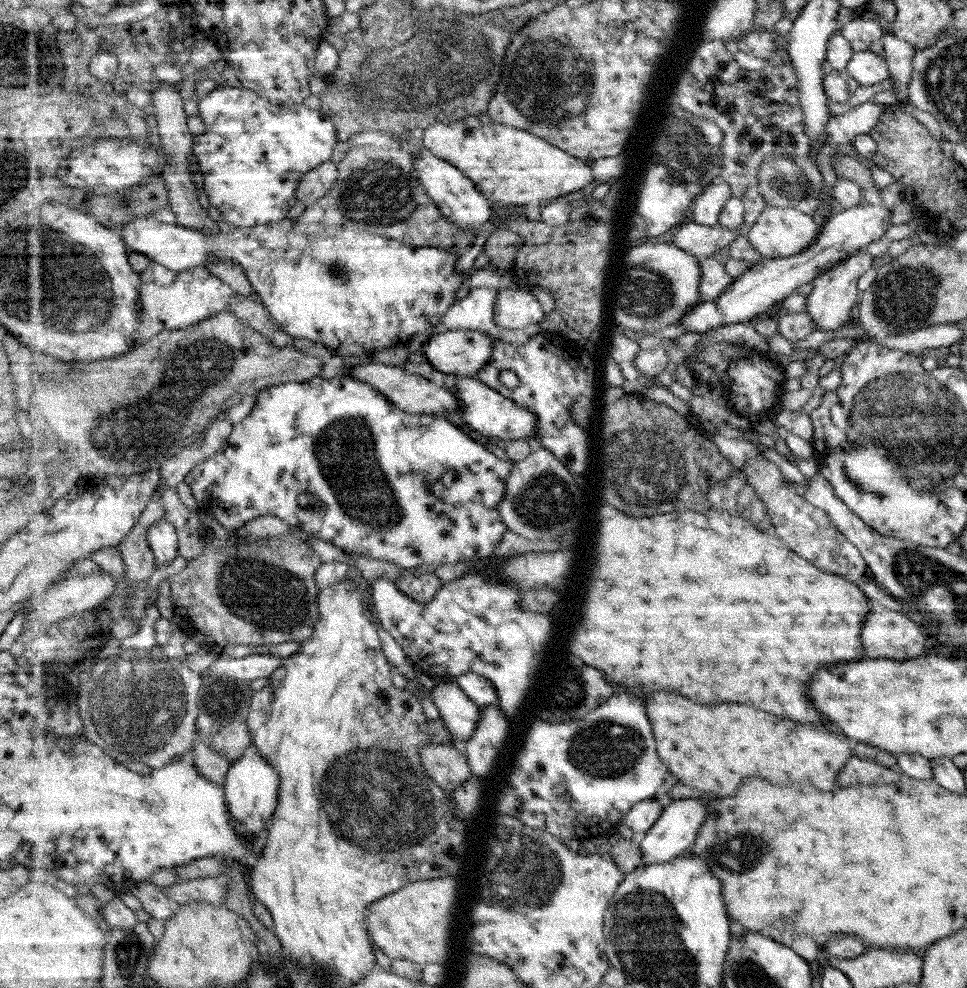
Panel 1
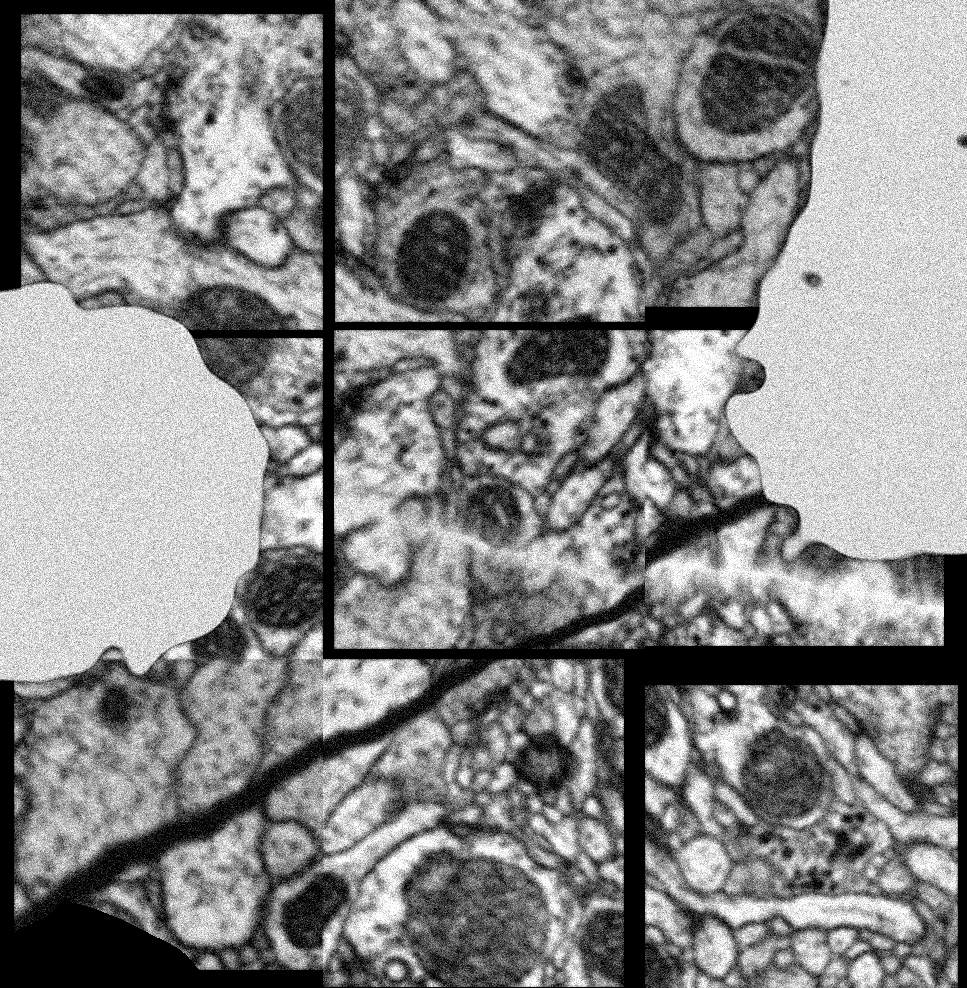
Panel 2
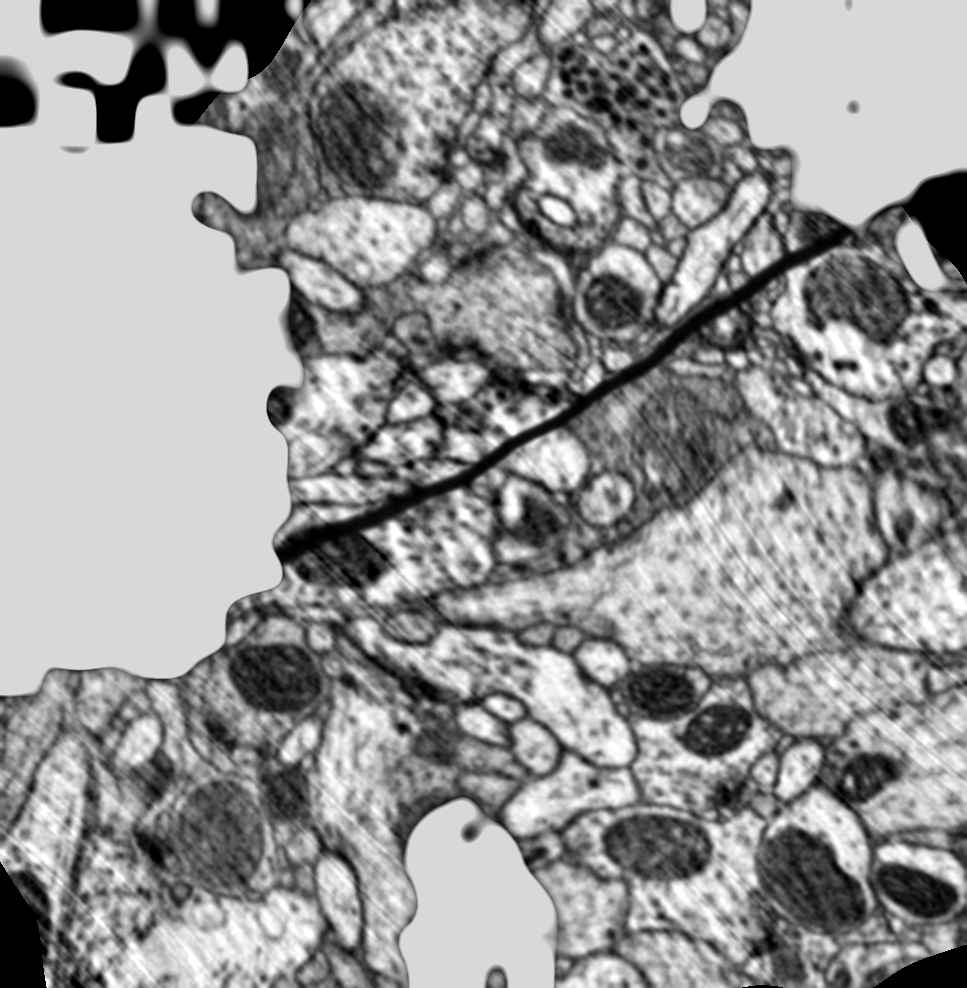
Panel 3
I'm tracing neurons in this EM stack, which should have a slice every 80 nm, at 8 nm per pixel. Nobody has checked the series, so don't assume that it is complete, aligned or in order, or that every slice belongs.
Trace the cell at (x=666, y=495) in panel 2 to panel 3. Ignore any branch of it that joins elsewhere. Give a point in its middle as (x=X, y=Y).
(x=413, y=404)

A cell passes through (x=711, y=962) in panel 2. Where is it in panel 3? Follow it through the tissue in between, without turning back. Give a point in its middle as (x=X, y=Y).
(x=708, y=249)

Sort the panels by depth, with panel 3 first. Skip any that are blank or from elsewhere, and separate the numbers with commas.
3, 1, 2

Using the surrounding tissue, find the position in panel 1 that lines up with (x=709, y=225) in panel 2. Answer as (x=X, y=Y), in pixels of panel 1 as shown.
(x=220, y=307)

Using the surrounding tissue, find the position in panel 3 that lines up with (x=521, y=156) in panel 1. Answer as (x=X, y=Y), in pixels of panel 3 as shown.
(x=367, y=225)

